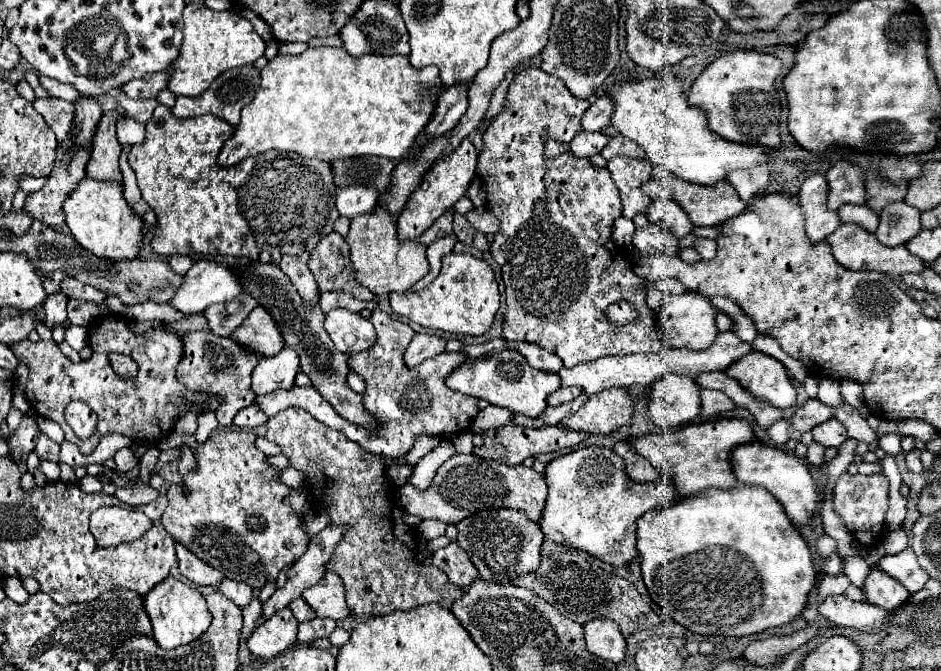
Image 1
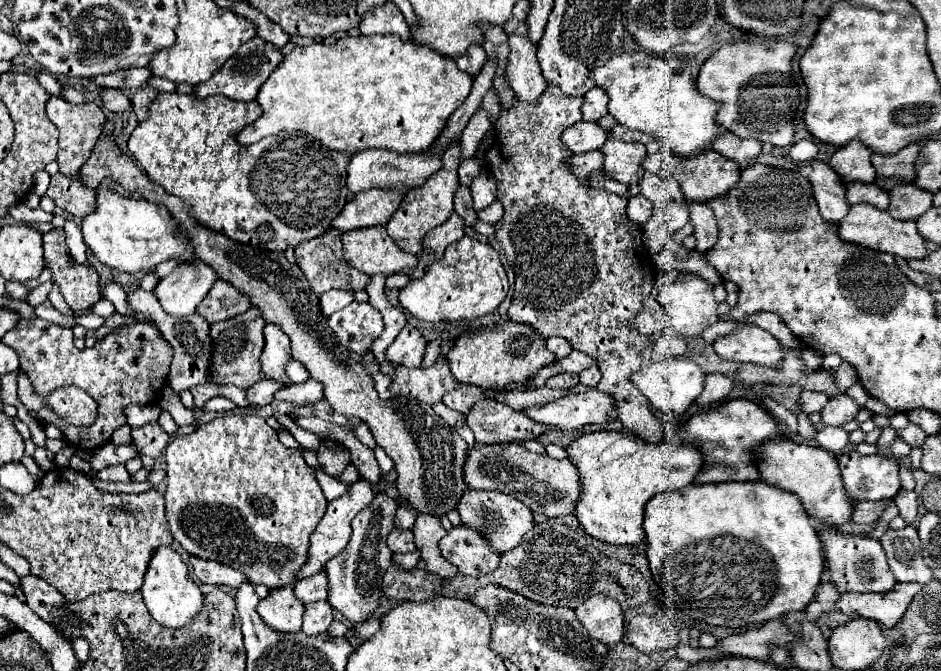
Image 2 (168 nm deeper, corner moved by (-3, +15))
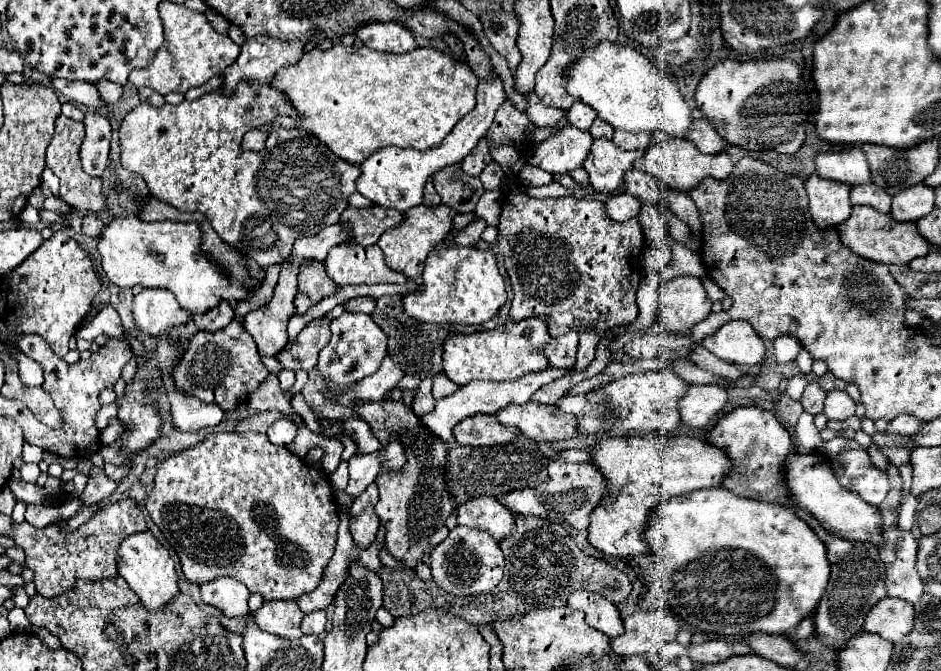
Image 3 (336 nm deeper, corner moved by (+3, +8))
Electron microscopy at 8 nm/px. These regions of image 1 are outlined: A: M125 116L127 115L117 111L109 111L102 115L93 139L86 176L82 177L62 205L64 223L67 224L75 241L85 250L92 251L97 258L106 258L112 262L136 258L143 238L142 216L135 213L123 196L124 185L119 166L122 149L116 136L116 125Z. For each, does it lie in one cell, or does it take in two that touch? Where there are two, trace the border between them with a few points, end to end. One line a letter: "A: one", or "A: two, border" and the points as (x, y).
A: two, border (86, 176), (88, 175), (99, 180), (121, 182)

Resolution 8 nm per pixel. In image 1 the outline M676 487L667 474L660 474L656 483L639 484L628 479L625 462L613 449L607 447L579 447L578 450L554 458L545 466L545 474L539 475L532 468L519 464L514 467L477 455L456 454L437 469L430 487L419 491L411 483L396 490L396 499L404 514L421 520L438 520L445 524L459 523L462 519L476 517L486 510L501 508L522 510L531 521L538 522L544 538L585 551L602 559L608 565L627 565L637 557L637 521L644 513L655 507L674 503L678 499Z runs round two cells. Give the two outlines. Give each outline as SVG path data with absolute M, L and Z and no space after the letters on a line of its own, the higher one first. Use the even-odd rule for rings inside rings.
M579 447L554 458L545 466L547 498L538 520L544 538L585 551L608 565L627 565L637 557L637 521L655 507L674 503L676 487L667 474L656 483L639 484L628 479L625 462L607 447Z
M456 454L437 469L429 488L419 491L411 483L405 483L397 488L396 499L404 514L421 520L436 519L445 524L456 524L462 519L476 517L482 511L501 508L522 510L528 519L538 522L547 492L544 475L539 475L532 468L522 464L510 467L474 454Z

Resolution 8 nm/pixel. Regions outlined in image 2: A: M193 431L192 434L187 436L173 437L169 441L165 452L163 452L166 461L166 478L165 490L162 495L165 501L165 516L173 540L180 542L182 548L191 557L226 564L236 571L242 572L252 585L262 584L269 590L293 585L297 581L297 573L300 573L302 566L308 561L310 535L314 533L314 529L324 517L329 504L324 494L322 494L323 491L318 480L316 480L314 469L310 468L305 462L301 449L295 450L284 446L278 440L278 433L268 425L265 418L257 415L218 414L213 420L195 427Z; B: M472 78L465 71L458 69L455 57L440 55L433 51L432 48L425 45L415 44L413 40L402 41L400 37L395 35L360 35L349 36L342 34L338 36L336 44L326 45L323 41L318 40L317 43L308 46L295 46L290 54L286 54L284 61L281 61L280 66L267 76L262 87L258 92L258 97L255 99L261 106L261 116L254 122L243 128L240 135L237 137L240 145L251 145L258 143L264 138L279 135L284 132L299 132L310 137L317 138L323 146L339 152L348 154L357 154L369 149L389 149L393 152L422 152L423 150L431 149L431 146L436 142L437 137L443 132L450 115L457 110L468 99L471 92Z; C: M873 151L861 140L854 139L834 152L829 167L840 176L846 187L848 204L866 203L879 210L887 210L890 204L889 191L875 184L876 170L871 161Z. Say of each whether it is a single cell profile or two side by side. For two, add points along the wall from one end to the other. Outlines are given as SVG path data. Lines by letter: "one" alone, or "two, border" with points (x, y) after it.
A: one
B: one
C: two, border (874, 183), (852, 181), (847, 185)

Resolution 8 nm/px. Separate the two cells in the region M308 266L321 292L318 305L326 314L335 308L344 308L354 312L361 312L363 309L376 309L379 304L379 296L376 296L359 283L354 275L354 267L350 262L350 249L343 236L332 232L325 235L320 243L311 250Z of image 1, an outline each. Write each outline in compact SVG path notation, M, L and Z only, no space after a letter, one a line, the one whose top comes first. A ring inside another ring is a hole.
M329 233L317 243L310 252L308 266L322 292L347 292L363 301L376 297L357 281L350 262L349 245L339 233Z
M341 291L321 292L321 298L318 305L326 314L335 308L344 308L354 312L361 312L363 309L376 309L379 304L379 296L374 297L371 301L356 299L354 295Z

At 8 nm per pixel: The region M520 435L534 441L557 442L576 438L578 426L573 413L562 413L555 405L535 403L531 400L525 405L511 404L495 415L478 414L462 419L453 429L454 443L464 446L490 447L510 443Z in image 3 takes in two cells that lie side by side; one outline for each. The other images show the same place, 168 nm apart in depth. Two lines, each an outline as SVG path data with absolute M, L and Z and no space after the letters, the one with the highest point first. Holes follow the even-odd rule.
M535 403L511 404L495 413L496 419L508 427L517 427L521 435L539 442L557 442L576 438L578 426L573 413L562 413L555 405Z
M478 414L462 419L453 429L454 443L490 447L510 443L521 435L517 427L500 423L495 415Z

